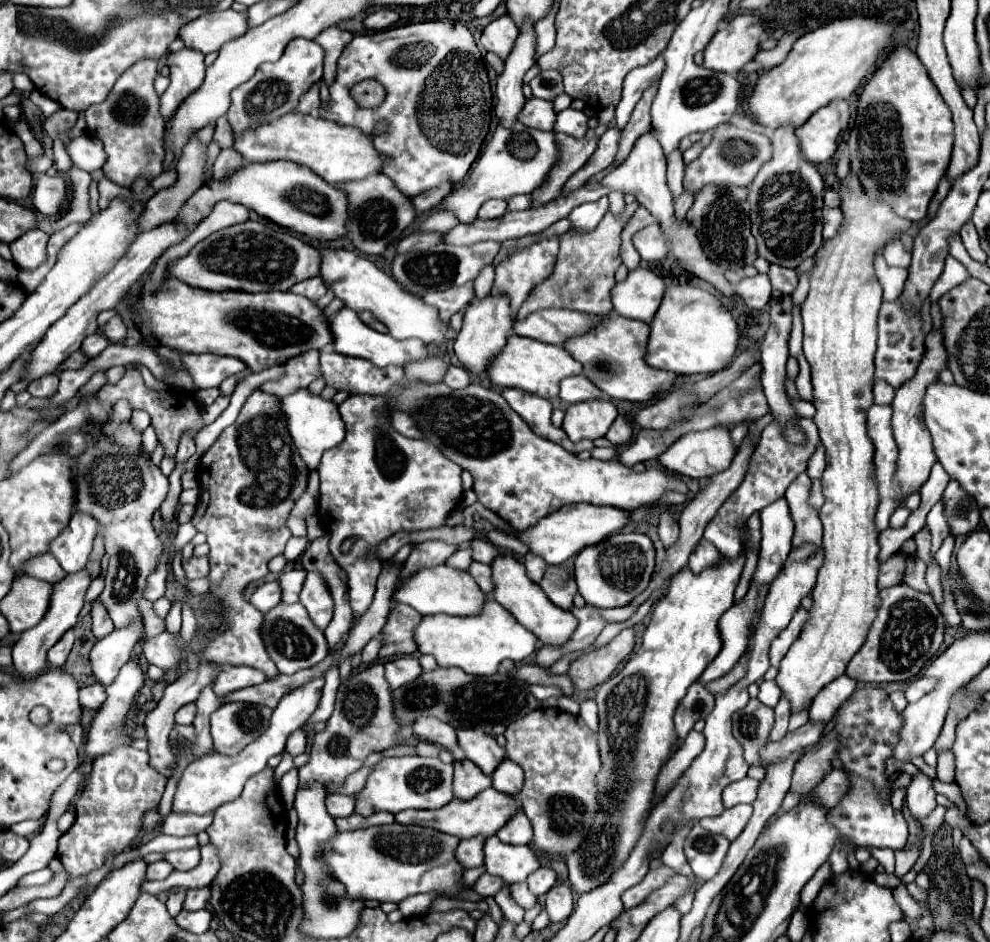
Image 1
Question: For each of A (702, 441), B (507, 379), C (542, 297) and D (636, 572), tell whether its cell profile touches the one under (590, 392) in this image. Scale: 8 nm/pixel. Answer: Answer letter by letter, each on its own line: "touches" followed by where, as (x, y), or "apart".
A: apart
B: touches (562, 380)
C: apart
D: apart

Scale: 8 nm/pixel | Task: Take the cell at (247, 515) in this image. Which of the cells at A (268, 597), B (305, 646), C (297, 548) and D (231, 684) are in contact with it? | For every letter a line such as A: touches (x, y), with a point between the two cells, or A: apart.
A: touches (256, 607)
B: touches (265, 646)
C: touches (286, 544)
D: touches (250, 666)

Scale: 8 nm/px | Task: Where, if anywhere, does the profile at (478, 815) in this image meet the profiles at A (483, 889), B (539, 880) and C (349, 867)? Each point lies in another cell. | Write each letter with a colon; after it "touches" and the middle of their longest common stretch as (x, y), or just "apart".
A: apart
B: apart
C: touches (430, 828)

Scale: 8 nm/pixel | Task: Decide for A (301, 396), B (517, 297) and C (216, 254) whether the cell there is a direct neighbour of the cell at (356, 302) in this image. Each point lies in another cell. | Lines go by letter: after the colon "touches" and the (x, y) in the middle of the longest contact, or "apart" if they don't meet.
A: apart
B: apart
C: touches (319, 262)

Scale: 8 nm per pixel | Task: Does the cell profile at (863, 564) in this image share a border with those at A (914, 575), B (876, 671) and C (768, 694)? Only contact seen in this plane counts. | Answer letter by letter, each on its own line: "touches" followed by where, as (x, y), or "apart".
A: apart
B: touches (867, 632)
C: touches (778, 688)

